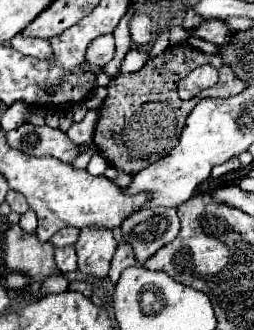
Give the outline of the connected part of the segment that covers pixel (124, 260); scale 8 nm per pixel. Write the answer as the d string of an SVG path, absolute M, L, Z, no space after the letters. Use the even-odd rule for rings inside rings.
M120 243L116 253L114 253L114 259L112 259L112 267L110 267L110 281L116 283L120 273L130 267L130 265L136 265L136 257L134 257L134 249L128 245L128 243Z

